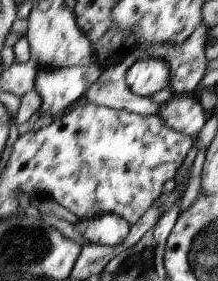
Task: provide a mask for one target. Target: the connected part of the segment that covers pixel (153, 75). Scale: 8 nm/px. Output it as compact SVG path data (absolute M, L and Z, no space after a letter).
M141 58L129 63L125 76L128 88L141 97L152 97L170 84L170 67L164 59Z

